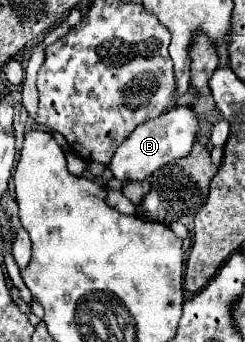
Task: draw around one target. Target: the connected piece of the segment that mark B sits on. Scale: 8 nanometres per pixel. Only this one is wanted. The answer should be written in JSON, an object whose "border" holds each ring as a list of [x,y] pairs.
{"border":[[[175,105],[167,113],[139,125],[127,137],[127,141],[115,151],[115,155],[109,163],[109,169],[121,181],[143,181],[153,171],[161,169],[163,165],[171,163],[173,159],[189,155],[193,149],[193,143],[197,141],[197,131],[199,131],[199,117],[191,109],[191,105]]]}

